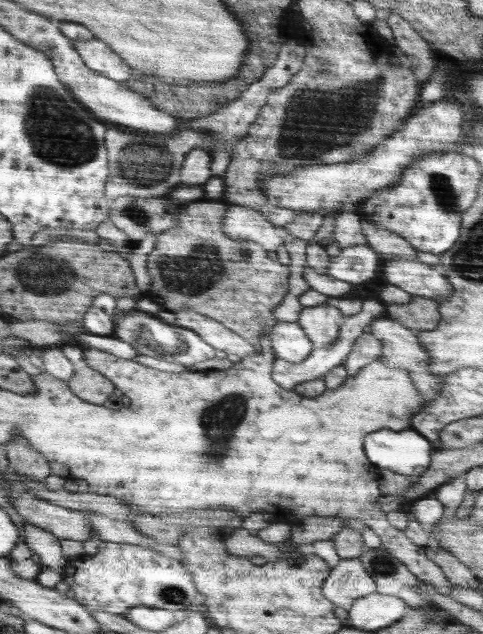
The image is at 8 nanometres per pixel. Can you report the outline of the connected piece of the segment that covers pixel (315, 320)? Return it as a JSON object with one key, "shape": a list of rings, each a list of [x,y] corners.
{"shape":[[[331,298],[323,306],[303,307],[299,313],[297,323],[317,348],[330,347],[331,343],[338,340],[345,317],[338,309],[337,300]]]}

